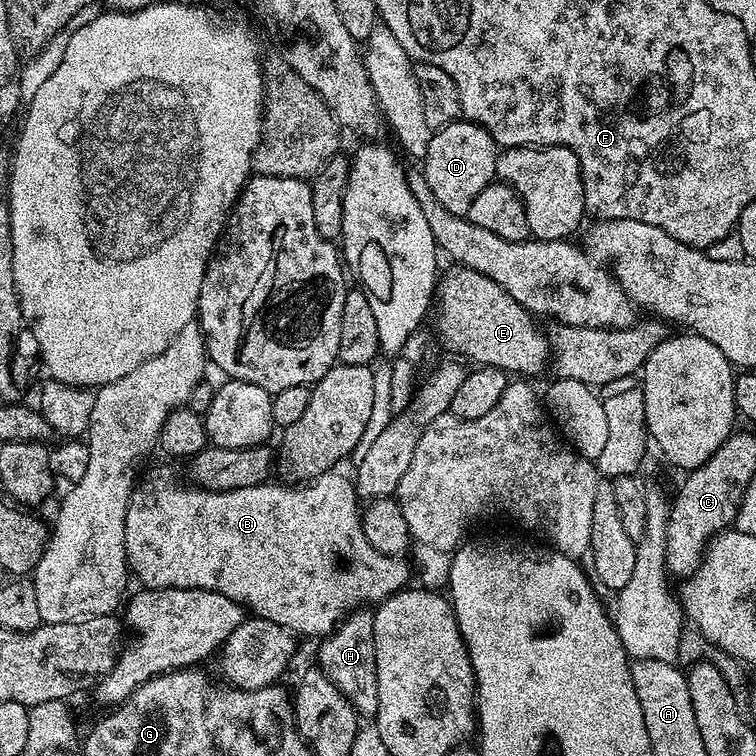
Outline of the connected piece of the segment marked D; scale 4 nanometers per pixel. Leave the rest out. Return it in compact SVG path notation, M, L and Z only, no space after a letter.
M461 118L433 131L422 161L422 171L438 202L450 214L464 216L470 210L470 202L496 180L497 155L494 137L481 124Z

